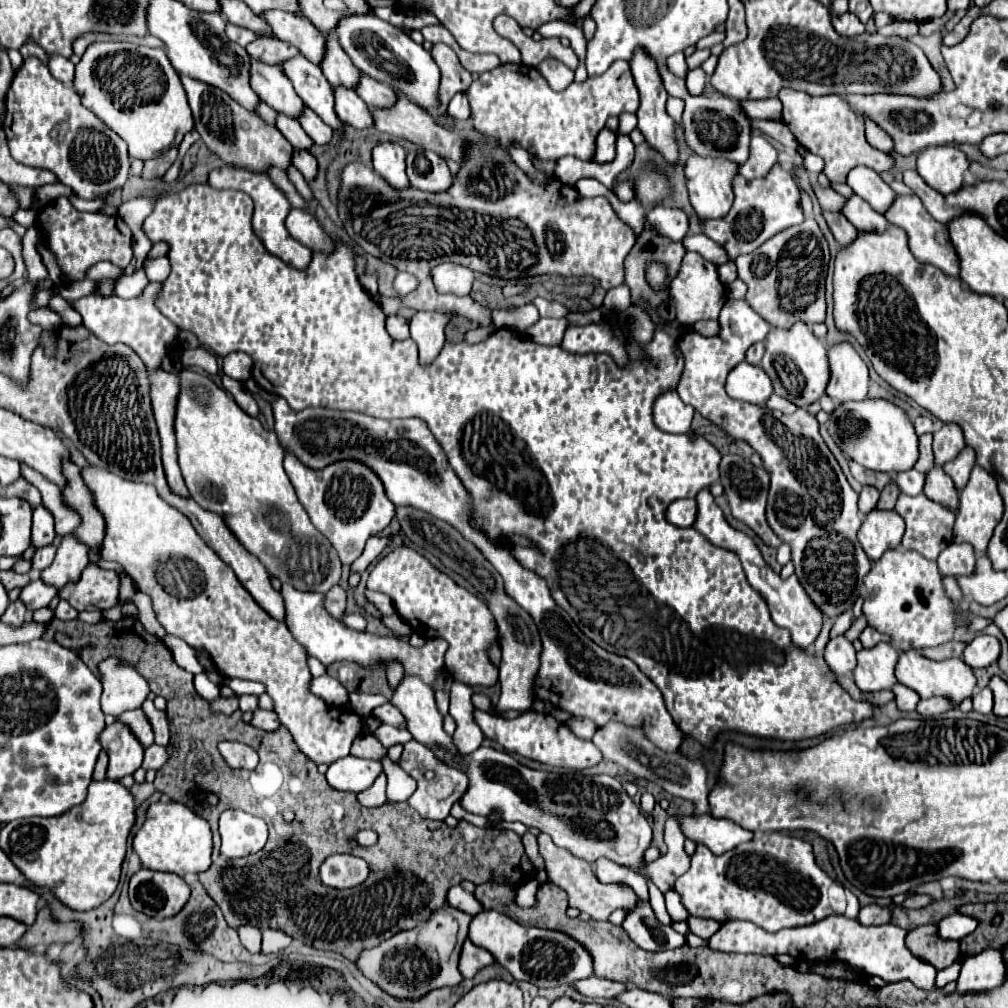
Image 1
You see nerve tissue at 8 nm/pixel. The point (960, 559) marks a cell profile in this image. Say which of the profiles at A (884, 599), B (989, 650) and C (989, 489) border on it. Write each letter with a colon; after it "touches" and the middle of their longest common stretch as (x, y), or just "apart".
A: touches (939, 569)
B: apart
C: touches (966, 542)

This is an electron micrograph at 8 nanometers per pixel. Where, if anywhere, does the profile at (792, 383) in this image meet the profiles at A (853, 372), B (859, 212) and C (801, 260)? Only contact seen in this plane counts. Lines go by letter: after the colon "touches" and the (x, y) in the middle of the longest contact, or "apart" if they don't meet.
A: touches (828, 370)
B: apart
C: touches (792, 325)

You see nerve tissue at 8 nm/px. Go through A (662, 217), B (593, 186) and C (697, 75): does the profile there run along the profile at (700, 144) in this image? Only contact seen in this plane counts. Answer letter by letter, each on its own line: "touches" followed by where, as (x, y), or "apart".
A: apart
B: apart
C: touches (688, 91)

